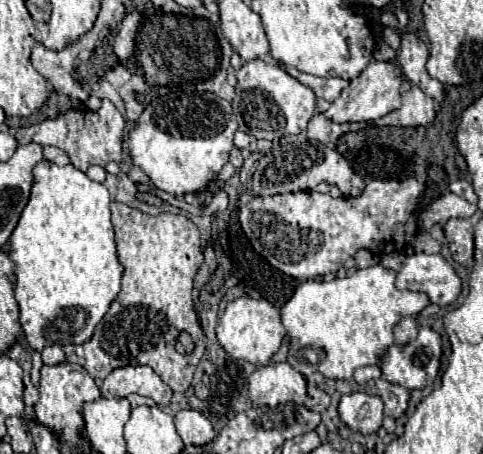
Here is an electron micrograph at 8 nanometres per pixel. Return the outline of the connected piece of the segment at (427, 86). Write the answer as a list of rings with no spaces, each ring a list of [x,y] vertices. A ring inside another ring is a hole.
[[[413,33],[404,34],[401,37],[396,63],[402,67],[402,73],[412,85],[420,87],[426,95],[430,95],[440,103],[444,99],[444,87],[440,81],[428,75],[426,61],[428,61],[428,47],[420,39],[414,39]]]

